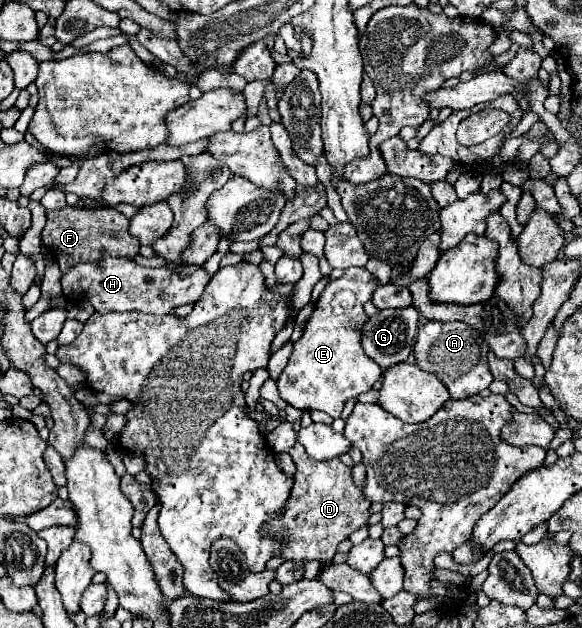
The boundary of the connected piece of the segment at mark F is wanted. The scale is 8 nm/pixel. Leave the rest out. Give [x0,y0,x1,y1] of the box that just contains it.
[41,207,139,271]

